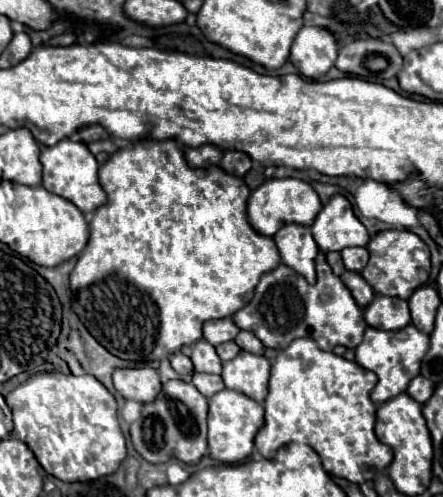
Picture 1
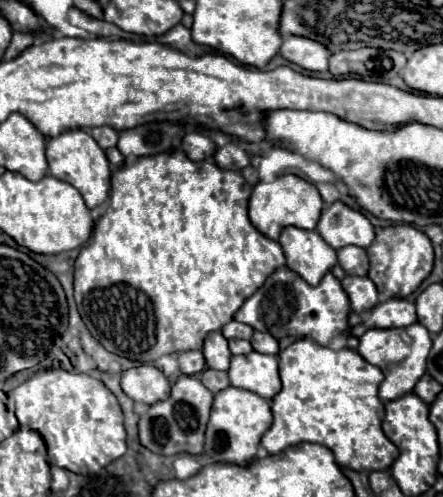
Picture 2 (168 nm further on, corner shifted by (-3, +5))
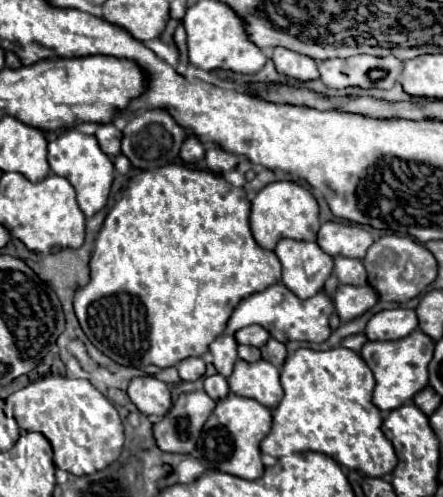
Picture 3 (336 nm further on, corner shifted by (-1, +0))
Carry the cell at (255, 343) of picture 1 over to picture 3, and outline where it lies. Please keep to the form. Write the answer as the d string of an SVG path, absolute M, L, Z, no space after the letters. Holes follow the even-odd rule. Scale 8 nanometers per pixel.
M269 339L269 341L261 347L261 355L263 355L265 361L273 363L275 367L279 367L279 365L283 365L283 361L285 361L285 357L287 357L287 349L285 349L285 345L279 343L277 339Z

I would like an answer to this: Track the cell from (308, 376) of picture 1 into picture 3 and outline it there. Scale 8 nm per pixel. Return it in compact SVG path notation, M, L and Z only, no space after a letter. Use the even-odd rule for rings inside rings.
M345 347L329 351L297 349L281 367L281 385L285 397L273 409L273 427L261 441L261 453L285 457L289 453L319 451L367 477L383 477L395 469L393 445L383 435L381 411L371 401L375 377L355 351Z

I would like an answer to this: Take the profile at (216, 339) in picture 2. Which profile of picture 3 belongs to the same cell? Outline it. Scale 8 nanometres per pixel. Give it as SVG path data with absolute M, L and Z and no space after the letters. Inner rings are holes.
M229 333L219 335L209 345L209 353L213 357L213 365L215 365L217 373L223 377L229 377L233 371L233 363L237 359L237 343L235 343L233 335L229 335Z

